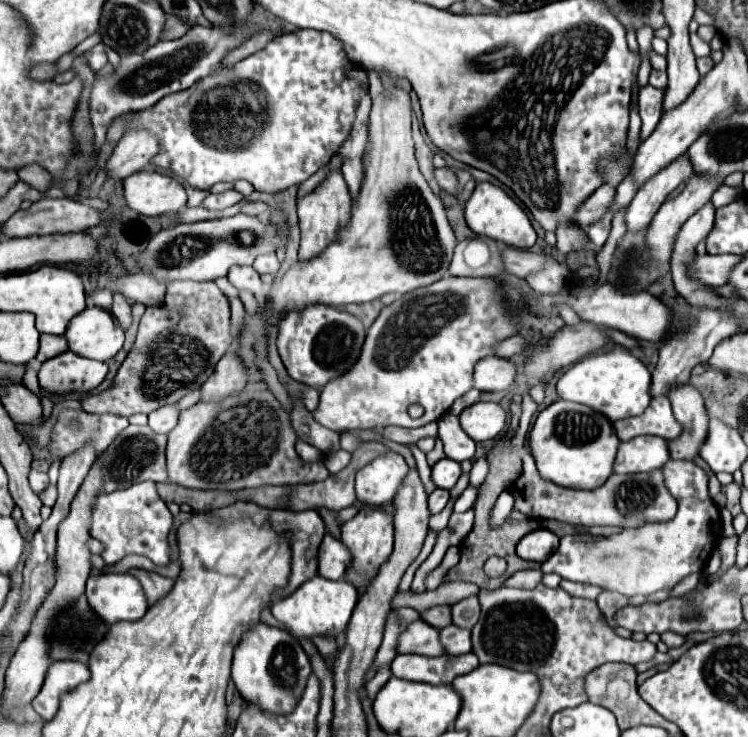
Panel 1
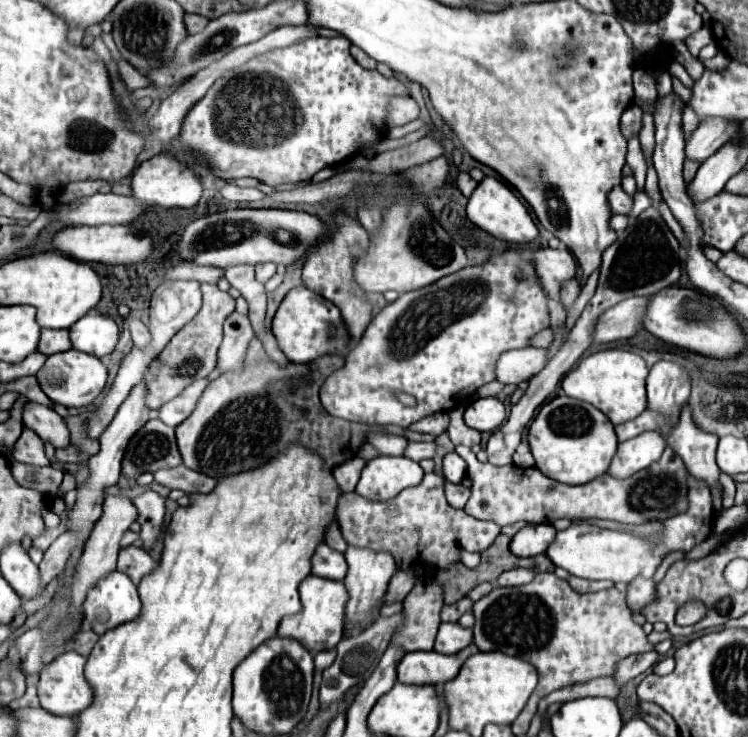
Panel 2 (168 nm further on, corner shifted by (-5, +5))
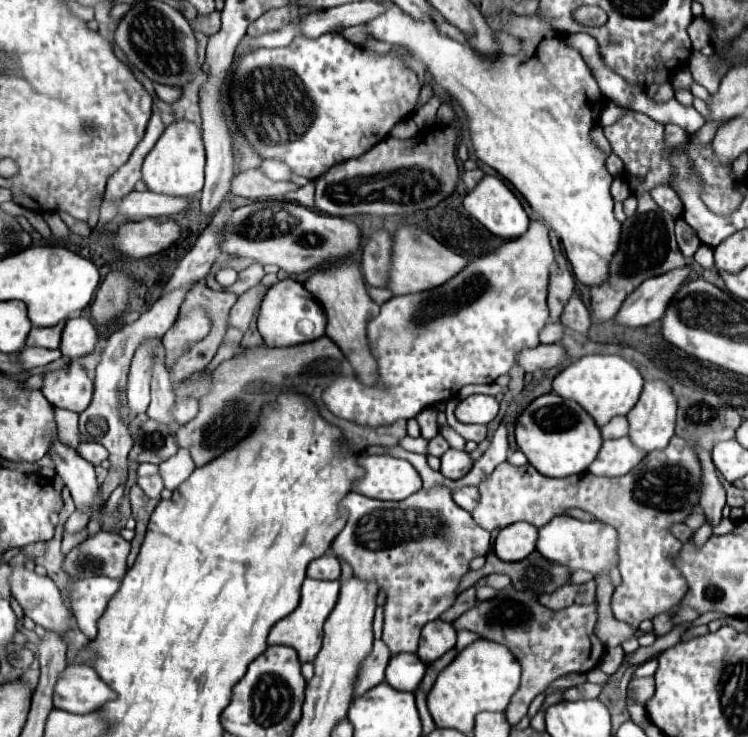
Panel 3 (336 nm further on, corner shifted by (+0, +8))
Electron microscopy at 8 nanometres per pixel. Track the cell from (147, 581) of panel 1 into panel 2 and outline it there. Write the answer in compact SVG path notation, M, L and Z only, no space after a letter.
M131 545L119 551L117 571L125 571L135 585L139 585L145 575L153 573L155 567L157 567L157 561L145 549L137 549Z

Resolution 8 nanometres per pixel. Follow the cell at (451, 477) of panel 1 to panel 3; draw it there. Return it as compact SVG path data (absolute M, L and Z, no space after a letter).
M450 448L444 456L442 456L442 468L440 472L450 478L450 480L458 480L462 478L464 474L468 474L472 468L472 458L468 452L462 452L462 450L454 450Z

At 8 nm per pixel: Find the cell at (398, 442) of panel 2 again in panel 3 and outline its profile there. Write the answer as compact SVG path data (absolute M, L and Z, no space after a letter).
M406 436L406 438L400 442L400 446L404 446L404 448L410 450L410 452L428 456L428 440L422 438L422 436L420 436L420 438L410 438L410 436Z

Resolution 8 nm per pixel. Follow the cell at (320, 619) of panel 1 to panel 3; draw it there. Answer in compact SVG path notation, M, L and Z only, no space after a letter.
M306 578L302 584L302 598L298 608L284 620L276 622L268 634L268 644L270 646L292 646L298 652L300 662L312 662L316 658L316 652L320 652L320 644L322 644L322 626L328 618L328 614L332 612L332 608L336 606L338 600L338 592L340 592L340 582L324 582L324 580L310 580Z

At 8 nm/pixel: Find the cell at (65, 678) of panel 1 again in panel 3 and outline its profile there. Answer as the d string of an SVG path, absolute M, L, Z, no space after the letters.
M68 664L54 688L54 706L74 714L96 712L108 700L112 700L112 688L100 680L92 666Z

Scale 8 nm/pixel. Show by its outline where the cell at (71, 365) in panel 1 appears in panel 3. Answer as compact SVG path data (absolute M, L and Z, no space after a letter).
M70 362L70 366L64 370L44 374L42 394L54 408L64 408L80 414L90 404L92 390L92 378L76 362Z

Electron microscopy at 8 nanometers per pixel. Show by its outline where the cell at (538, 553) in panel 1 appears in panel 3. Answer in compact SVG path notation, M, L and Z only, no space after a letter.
M516 522L498 532L494 540L494 554L504 562L524 560L534 552L538 540L538 530L528 522Z

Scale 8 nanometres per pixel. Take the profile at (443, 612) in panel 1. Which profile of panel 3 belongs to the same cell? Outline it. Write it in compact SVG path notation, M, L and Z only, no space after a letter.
M468 588L468 590L464 590L464 592L458 596L456 604L454 604L448 612L444 612L444 614L440 616L440 620L444 620L444 622L454 622L458 616L462 616L464 612L468 612L468 610L474 608L476 604L478 604L476 590L474 590L474 588Z

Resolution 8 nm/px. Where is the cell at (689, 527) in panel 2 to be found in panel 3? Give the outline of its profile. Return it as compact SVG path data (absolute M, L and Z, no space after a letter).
M556 516L538 528L536 550L544 558L564 564L570 570L588 570L598 574L616 566L616 530L602 522L582 522L572 516Z

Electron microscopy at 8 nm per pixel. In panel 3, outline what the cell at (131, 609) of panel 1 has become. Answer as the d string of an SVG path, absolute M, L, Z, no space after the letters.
M92 576L84 580L76 580L68 592L70 610L78 622L78 628L90 638L96 638L98 620L106 610L108 600L118 592L120 580L112 580L108 576Z

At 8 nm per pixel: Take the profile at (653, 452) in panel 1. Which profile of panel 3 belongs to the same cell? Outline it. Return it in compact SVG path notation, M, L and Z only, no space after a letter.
M626 436L618 440L608 440L602 444L596 460L588 466L588 472L594 476L618 478L628 474L642 458L644 454L632 448L632 442Z

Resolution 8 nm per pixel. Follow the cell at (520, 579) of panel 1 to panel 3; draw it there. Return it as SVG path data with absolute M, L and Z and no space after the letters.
M490 574L490 576L484 576L482 582L488 584L490 588L496 588L496 590L502 590L502 588L506 588L506 586L510 584L508 576L504 576L504 574Z

